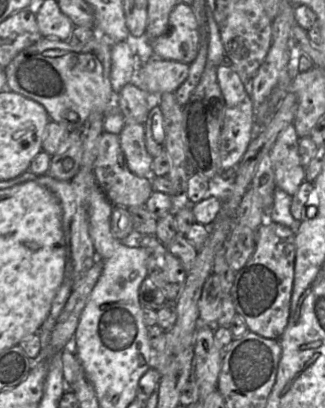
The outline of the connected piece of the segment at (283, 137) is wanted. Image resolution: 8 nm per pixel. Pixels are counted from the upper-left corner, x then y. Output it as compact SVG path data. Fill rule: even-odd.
M289 124L278 135L270 150L276 187L289 195L294 195L305 180L298 153L299 136L293 124Z

